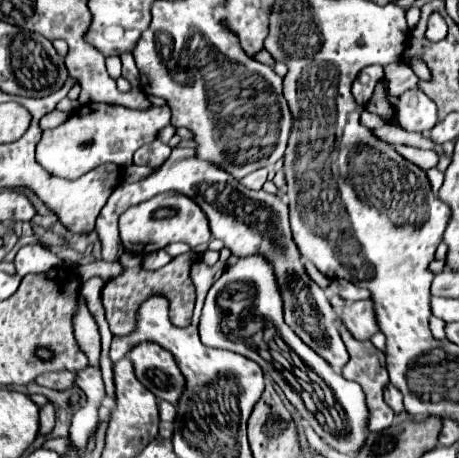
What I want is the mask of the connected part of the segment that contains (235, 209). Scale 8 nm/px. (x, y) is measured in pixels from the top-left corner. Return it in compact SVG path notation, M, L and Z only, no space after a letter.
M175 148L171 156L159 168L155 168L153 174L149 174L147 178L135 184L125 182L117 186L117 190L113 190L113 194L109 196L105 208L101 210L97 218L97 232L103 244L103 260L113 262L123 252L119 230L117 230L117 220L121 212L125 212L133 204L141 204L169 190L185 194L193 202L197 202L209 220L213 238L223 240L225 246L235 256L245 258L249 254L261 254L275 266L277 282L279 282L283 304L285 304L285 322L293 326L299 338L307 346L311 346L319 356L323 356L335 372L341 372L343 366L349 362L349 352L345 350L345 344L339 336L339 322L337 322L339 316L333 312L331 304L327 302L325 292L305 274L305 268L301 264L301 254L291 238L287 206L275 194L267 194L263 190L255 192L241 186L239 180L235 180L229 172L221 170L219 166L213 166L213 162L205 162L197 158L193 148Z

